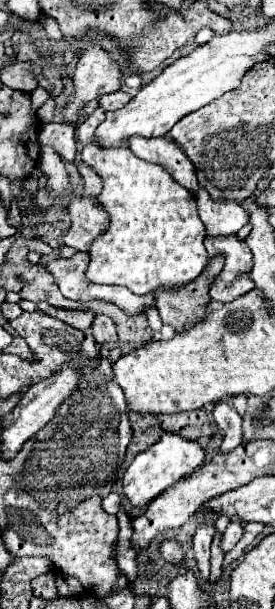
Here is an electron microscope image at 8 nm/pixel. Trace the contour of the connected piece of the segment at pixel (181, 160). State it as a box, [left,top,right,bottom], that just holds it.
[129,138,197,192]

